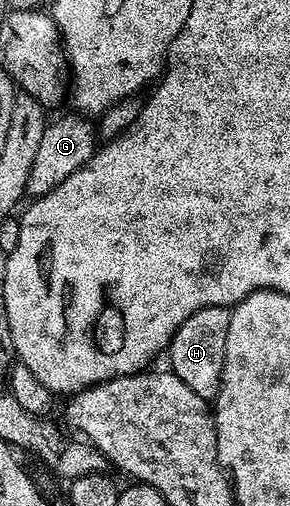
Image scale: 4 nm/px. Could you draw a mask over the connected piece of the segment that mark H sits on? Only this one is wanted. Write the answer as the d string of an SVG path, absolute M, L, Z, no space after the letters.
M224 304L219 307L203 307L195 311L195 315L188 317L169 341L168 368L175 375L179 375L179 379L183 379L183 383L187 383L187 387L191 387L195 395L206 399L216 398L221 386L223 359L227 351L229 315L230 310Z

